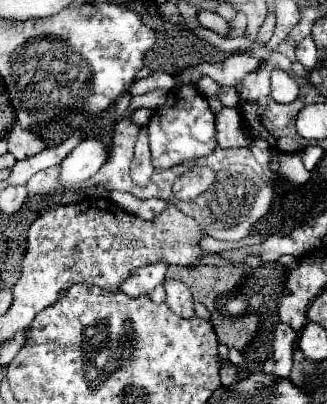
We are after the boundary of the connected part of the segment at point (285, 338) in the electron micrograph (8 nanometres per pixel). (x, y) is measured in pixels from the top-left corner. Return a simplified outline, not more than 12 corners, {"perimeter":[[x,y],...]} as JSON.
{"perimeter":[[280,322],[274,332],[274,380],[288,378],[296,332]]}

